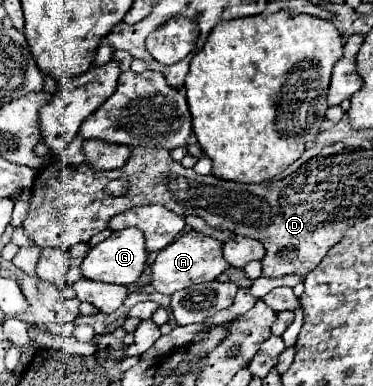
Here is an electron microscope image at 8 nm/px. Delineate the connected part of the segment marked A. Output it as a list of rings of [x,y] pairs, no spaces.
[[[190,230],[188,234],[182,234],[176,242],[166,246],[158,252],[154,264],[152,264],[152,284],[160,294],[174,294],[178,290],[190,288],[200,282],[216,280],[222,272],[226,272],[230,264],[222,258],[222,242],[204,236],[202,232]]]

